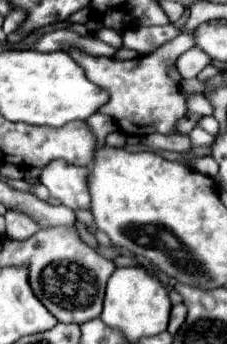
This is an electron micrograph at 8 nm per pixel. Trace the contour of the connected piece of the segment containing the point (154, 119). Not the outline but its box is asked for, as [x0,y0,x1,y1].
[69,32,193,136]

